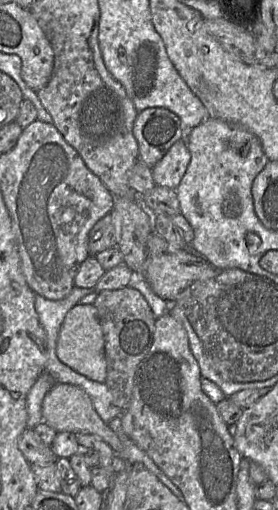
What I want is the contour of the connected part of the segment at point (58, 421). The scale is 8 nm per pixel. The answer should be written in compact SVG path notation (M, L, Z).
M56 383L45 395L42 405L43 422L59 432L72 432L74 434L92 434L105 441L120 455L122 442L117 434L105 423L94 409L90 396L80 387L71 384Z

